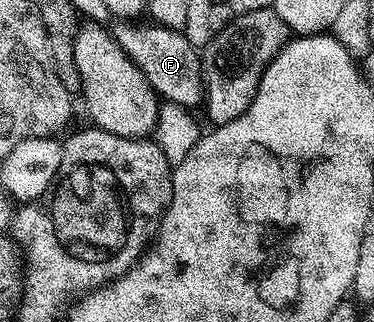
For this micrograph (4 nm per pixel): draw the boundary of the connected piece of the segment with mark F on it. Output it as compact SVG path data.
M118 22L113 25L114 41L136 62L148 78L156 93L167 103L195 109L205 99L205 73L202 71L200 52L181 31L159 26L133 28L133 23Z

